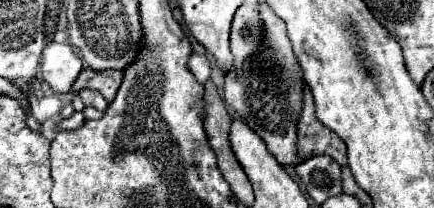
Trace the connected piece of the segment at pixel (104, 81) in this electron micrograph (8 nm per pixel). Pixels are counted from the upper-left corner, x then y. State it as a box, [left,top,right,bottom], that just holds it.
[73,68,123,104]

